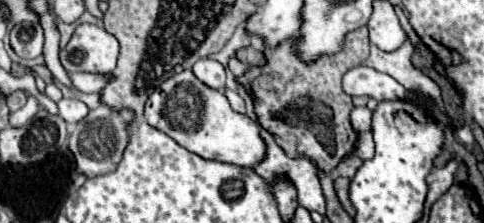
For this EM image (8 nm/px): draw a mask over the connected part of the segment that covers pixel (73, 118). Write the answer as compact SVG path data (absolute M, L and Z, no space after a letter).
M63 98L57 102L59 106L59 116L67 122L67 124L77 124L79 120L83 120L89 112L89 108L81 102L81 100L73 100L73 98Z

